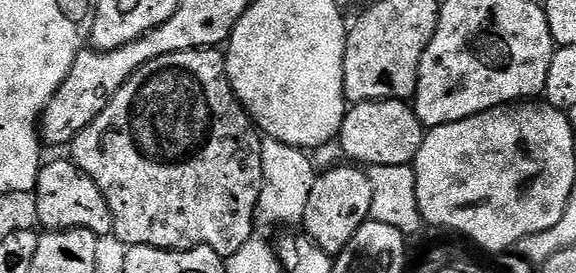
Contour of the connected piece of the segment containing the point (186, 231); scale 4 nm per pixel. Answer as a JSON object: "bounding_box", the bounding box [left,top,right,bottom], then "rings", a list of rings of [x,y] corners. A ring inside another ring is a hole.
{"bounding_box":[71,47,263,257],"rings":[[[200,47],[199,49],[187,49],[179,53],[167,53],[163,57],[155,57],[155,61],[147,61],[138,71],[131,76],[111,97],[107,109],[78,133],[72,141],[71,161],[79,167],[95,185],[99,185],[99,193],[107,201],[113,218],[112,238],[125,243],[126,248],[131,247],[158,247],[164,251],[190,251],[193,247],[210,247],[215,249],[222,257],[228,257],[239,253],[247,241],[254,238],[253,223],[257,214],[257,202],[263,182],[263,157],[261,156],[262,136],[253,125],[252,119],[245,111],[244,105],[237,99],[237,95],[231,89],[229,78],[225,72],[225,55],[220,50]]]}

